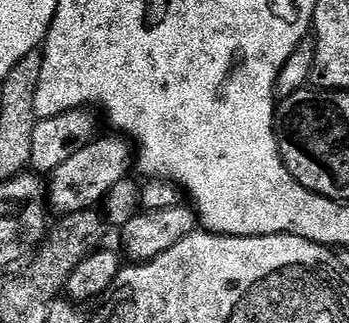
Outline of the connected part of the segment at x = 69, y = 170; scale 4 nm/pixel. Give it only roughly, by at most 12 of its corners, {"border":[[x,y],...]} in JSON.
{"border":[[125,137],[95,138],[48,178],[59,215],[93,210],[127,177]]}

